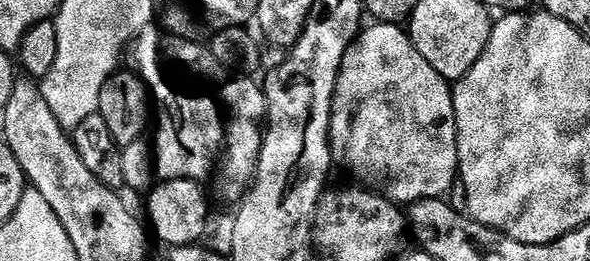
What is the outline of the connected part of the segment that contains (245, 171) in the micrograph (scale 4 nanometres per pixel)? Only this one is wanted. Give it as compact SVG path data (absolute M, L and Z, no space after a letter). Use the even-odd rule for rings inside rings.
M158 25L146 27L139 35L135 35L132 51L133 47L133 70L145 83L152 100L152 130L149 132L150 143L148 135L148 138L137 139L122 147L125 186L134 191L145 192L164 179L195 179L198 183L205 184L211 192L214 190L222 199L240 200L250 182L254 180L254 170L262 148L263 128L260 124L266 117L266 95L261 91L259 84L245 83L242 79L226 79L218 87L220 64L214 60L209 46L196 39L171 35ZM217 87L218 99L210 92ZM222 107L230 119L222 116Z

